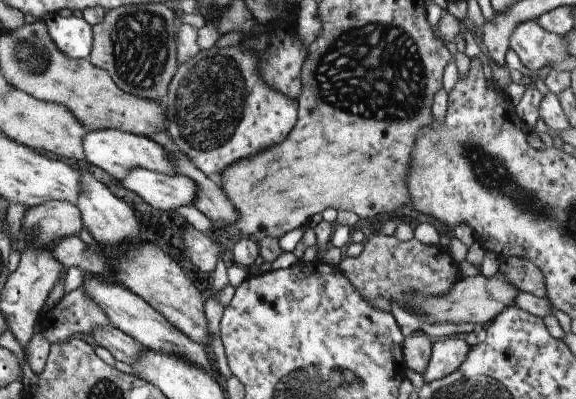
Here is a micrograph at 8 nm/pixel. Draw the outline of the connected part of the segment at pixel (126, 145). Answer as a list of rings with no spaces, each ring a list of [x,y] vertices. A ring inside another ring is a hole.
[[[107,128],[87,131],[82,140],[83,151],[89,163],[103,169],[113,178],[121,181],[134,167],[142,167],[165,175],[177,175],[176,165],[172,164],[168,153],[159,144],[148,137],[127,133],[118,129]]]

